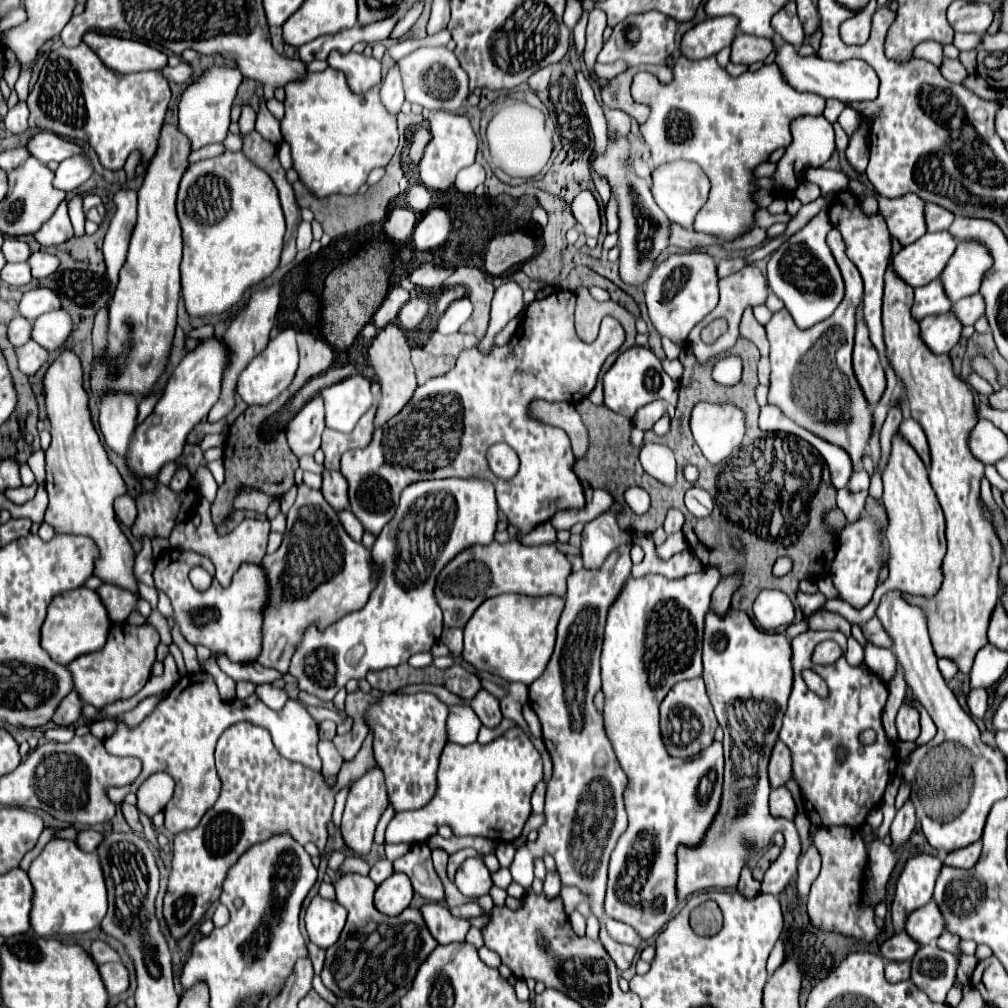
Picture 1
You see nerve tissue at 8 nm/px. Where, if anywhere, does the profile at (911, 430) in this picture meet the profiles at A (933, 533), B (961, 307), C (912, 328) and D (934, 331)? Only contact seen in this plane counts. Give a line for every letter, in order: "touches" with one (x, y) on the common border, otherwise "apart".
A: touches (913, 448)
B: apart
C: touches (926, 440)
D: apart

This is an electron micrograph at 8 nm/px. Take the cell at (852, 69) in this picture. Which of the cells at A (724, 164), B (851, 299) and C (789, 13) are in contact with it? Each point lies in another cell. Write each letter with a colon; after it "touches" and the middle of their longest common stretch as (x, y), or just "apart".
A: touches (794, 87)
B: apart
C: touches (789, 43)

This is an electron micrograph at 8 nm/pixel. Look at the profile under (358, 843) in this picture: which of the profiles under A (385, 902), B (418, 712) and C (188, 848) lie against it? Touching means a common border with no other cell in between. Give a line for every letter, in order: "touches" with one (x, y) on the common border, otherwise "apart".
A: apart
B: touches (384, 780)
C: touches (363, 774)

